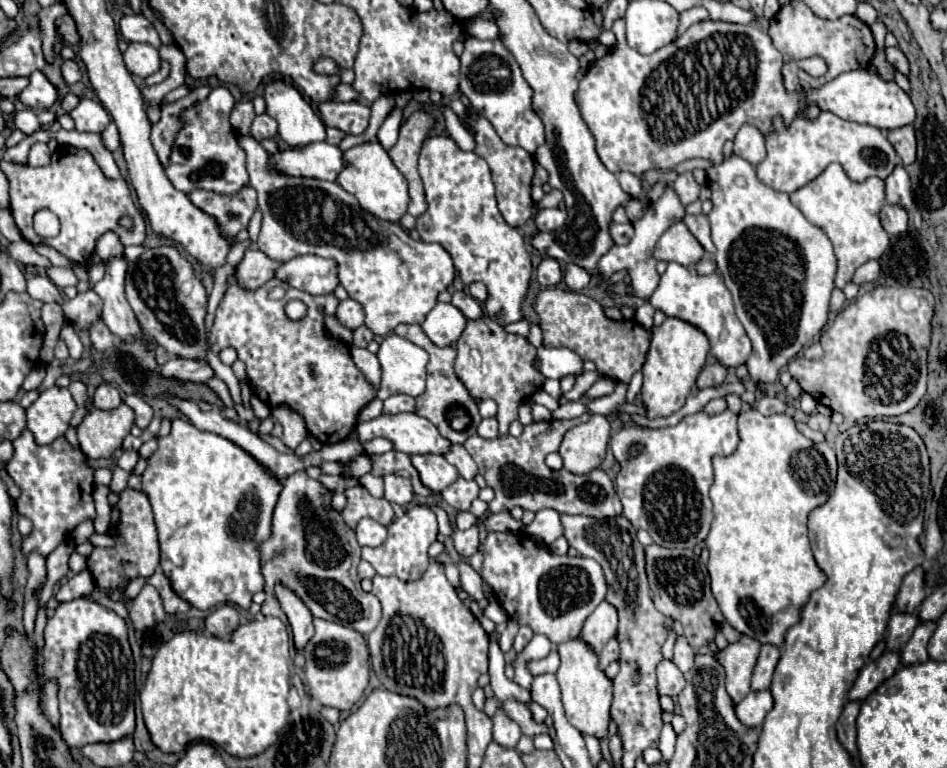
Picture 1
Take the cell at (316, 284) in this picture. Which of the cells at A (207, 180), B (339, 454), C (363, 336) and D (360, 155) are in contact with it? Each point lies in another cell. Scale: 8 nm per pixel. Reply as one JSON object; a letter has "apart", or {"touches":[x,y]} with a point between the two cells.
{"A":"apart","B":"apart","C":"apart","D":"apart"}

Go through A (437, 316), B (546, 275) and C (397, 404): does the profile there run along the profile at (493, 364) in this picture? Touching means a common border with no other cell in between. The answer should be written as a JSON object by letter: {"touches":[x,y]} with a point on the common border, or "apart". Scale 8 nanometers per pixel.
{"A":{"touches":[460,333]},"B":"apart","C":"apart"}

